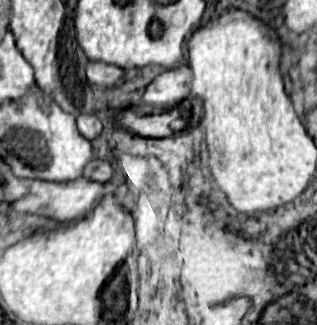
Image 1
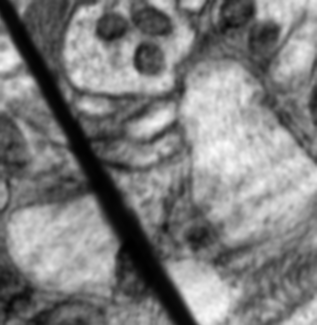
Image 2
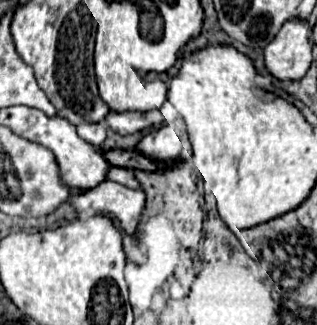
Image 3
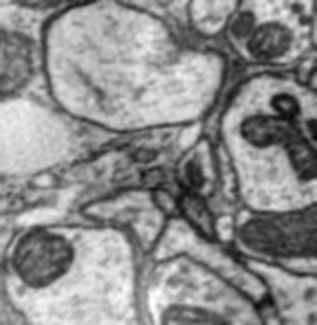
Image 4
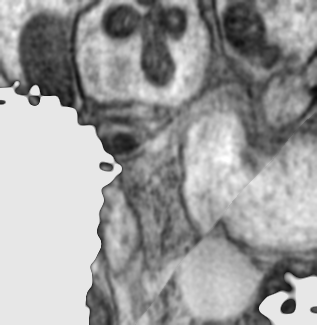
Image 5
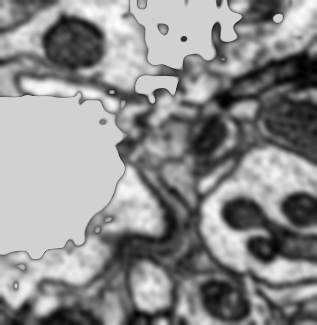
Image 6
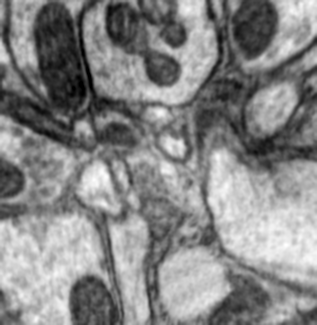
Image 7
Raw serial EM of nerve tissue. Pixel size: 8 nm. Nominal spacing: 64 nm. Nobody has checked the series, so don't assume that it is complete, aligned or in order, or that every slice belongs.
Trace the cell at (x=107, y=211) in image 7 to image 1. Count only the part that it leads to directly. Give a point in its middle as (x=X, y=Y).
(x=42, y=144)

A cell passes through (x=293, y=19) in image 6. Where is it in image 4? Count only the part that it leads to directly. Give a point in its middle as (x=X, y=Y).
(x=179, y=282)

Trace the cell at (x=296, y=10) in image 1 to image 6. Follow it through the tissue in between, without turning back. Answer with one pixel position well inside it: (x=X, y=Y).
(x=149, y=286)

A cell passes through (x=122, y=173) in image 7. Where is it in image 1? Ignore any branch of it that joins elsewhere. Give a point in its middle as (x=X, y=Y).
(x=98, y=171)

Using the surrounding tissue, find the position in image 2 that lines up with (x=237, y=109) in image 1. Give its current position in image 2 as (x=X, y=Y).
(x=232, y=134)

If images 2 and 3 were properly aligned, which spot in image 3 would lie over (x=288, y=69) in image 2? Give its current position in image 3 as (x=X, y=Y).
(x=287, y=51)

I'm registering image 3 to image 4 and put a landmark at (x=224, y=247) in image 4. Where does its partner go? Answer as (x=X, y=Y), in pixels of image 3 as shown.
(x=73, y=138)

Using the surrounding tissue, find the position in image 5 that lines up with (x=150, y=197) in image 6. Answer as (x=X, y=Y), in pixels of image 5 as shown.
(x=199, y=159)

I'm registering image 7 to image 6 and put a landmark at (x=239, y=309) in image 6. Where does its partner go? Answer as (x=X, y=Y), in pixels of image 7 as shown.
(x=252, y=3)

